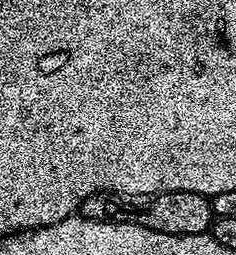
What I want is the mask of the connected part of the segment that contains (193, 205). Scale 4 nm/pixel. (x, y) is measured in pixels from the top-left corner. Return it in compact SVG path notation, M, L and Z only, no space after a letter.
M167 191L155 195L123 195L122 193L96 193L83 199L80 216L111 223L135 223L163 235L199 235L210 232L214 215L210 198L195 191Z

